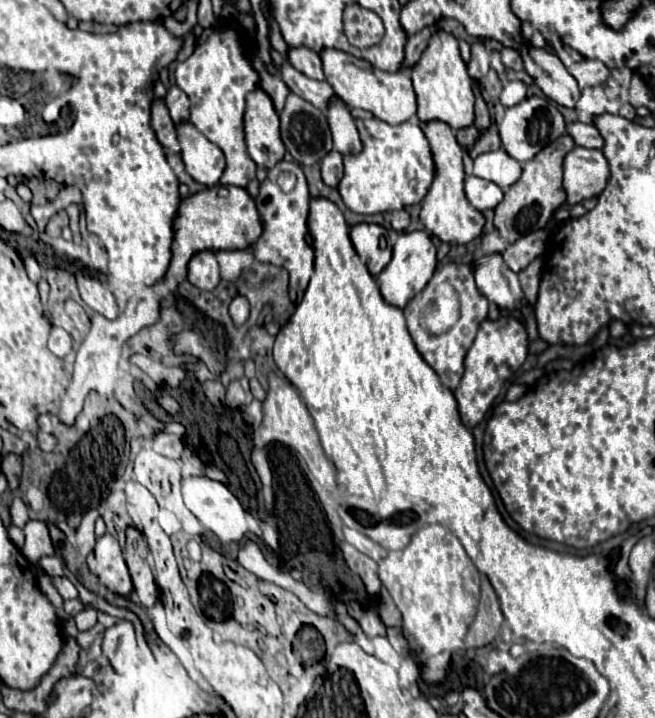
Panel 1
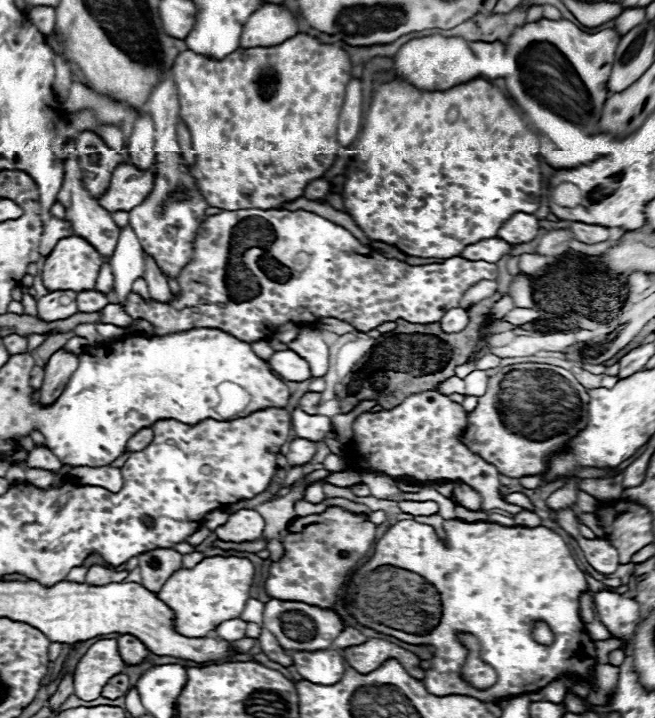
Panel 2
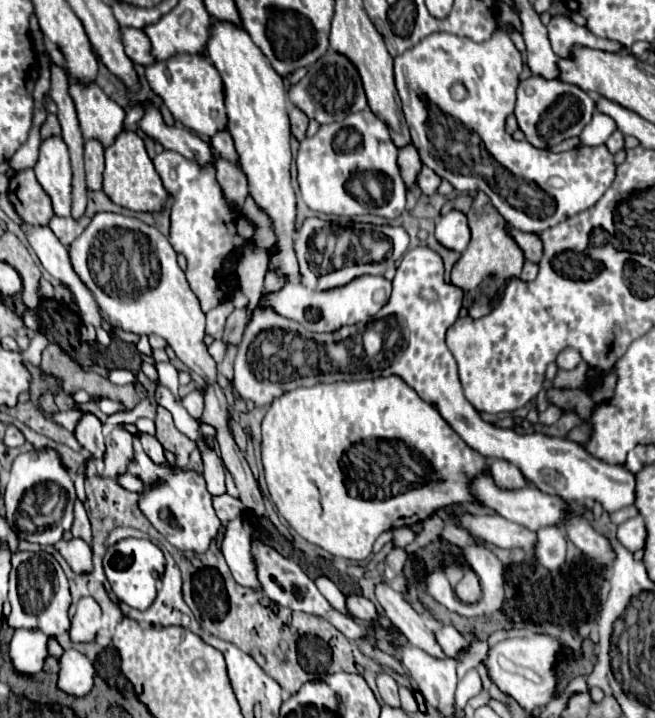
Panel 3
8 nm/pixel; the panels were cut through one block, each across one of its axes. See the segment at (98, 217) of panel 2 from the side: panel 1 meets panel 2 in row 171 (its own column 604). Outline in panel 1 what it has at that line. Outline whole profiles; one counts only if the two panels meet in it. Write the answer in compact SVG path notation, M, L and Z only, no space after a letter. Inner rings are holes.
M582 60L574 66L574 76L580 84L580 88L584 86L592 86L592 84L600 84L608 78L608 70L602 62L596 60Z

